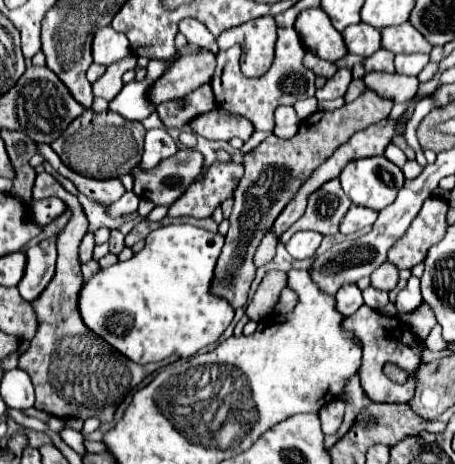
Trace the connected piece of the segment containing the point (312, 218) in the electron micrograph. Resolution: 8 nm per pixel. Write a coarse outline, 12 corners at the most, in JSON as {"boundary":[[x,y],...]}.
{"boundary":[[340,179],[308,197],[306,213],[280,235],[336,235],[352,201]]}

